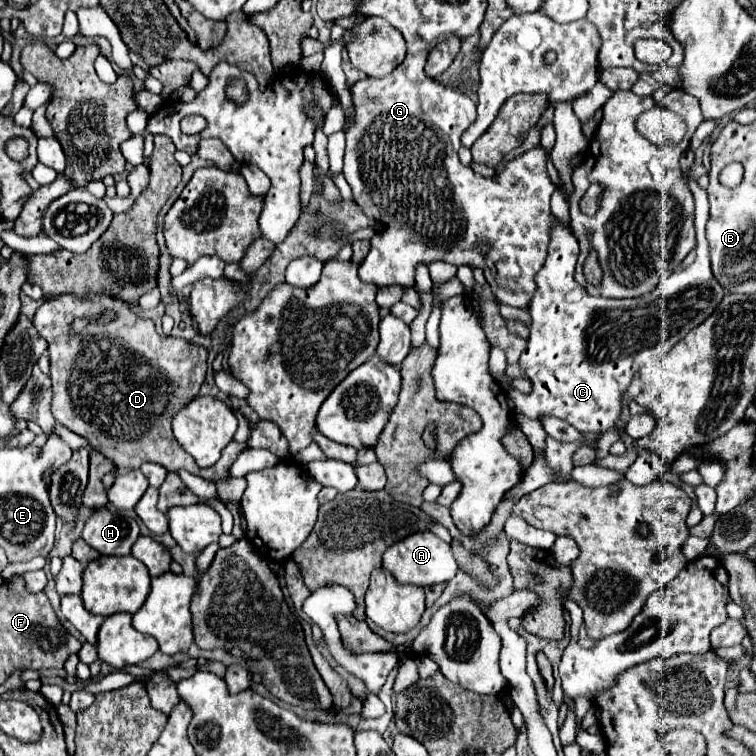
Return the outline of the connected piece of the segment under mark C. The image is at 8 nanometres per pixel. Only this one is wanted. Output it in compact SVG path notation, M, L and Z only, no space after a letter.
M688 181L688 185L696 201L696 261L682 271L674 271L668 279L662 279L654 291L642 297L606 299L590 295L580 283L574 281L576 259L580 253L578 241L562 225L556 225L556 235L552 235L548 259L540 269L540 275L536 275L538 289L528 307L532 315L532 329L526 349L520 355L520 367L522 373L532 381L532 391L528 395L512 391L512 395L508 397L512 413L524 413L532 419L538 419L540 415L554 415L568 421L582 433L602 435L606 431L616 431L616 421L624 405L622 397L630 387L630 379L634 377L634 373L642 369L650 359L668 353L678 343L678 339L688 335L696 325L700 325L704 319L708 319L708 315L712 315L712 311L724 297L724 289L710 271L710 255L706 241L708 197L696 181Z

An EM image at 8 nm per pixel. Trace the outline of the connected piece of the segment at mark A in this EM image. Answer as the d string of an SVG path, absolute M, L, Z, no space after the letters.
M420 531L414 535L404 537L400 543L394 543L384 551L384 563L382 563L400 583L412 583L412 585L436 585L436 583L448 583L458 569L458 563L452 555L450 543L442 541L430 531Z

